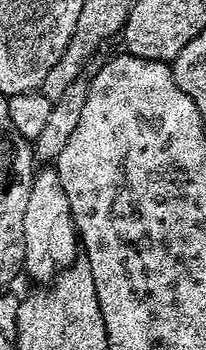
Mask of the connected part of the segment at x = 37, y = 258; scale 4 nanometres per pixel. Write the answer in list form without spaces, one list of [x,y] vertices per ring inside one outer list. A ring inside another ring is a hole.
[[[44,166],[32,178],[30,202],[26,202],[26,218],[22,218],[24,235],[24,267],[32,280],[51,282],[57,273],[70,267],[78,257],[78,233],[70,210],[70,198],[62,190],[62,178],[58,178],[55,167]]]

